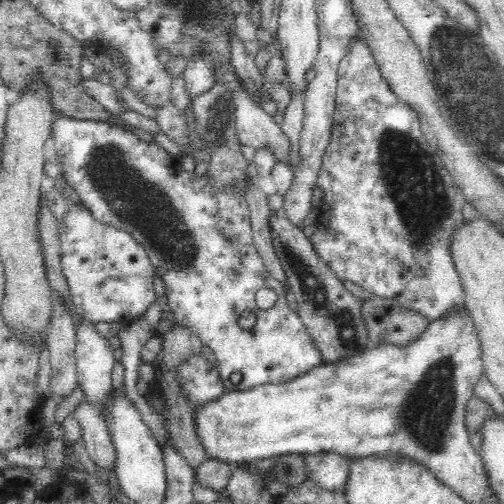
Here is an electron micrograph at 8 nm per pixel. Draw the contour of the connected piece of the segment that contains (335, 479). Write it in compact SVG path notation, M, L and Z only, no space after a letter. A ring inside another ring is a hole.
M335 452L306 455L308 476L319 488L328 491L344 491L350 474L349 459Z

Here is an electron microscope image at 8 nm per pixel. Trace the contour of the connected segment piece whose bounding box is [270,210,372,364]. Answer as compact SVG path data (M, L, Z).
M284 210L271 214L270 227L274 251L296 297L297 313L320 350L322 364L346 360L356 352L369 349L372 343L361 313L360 299L346 290L328 263L316 253L314 244L306 238L303 230L288 221Z

